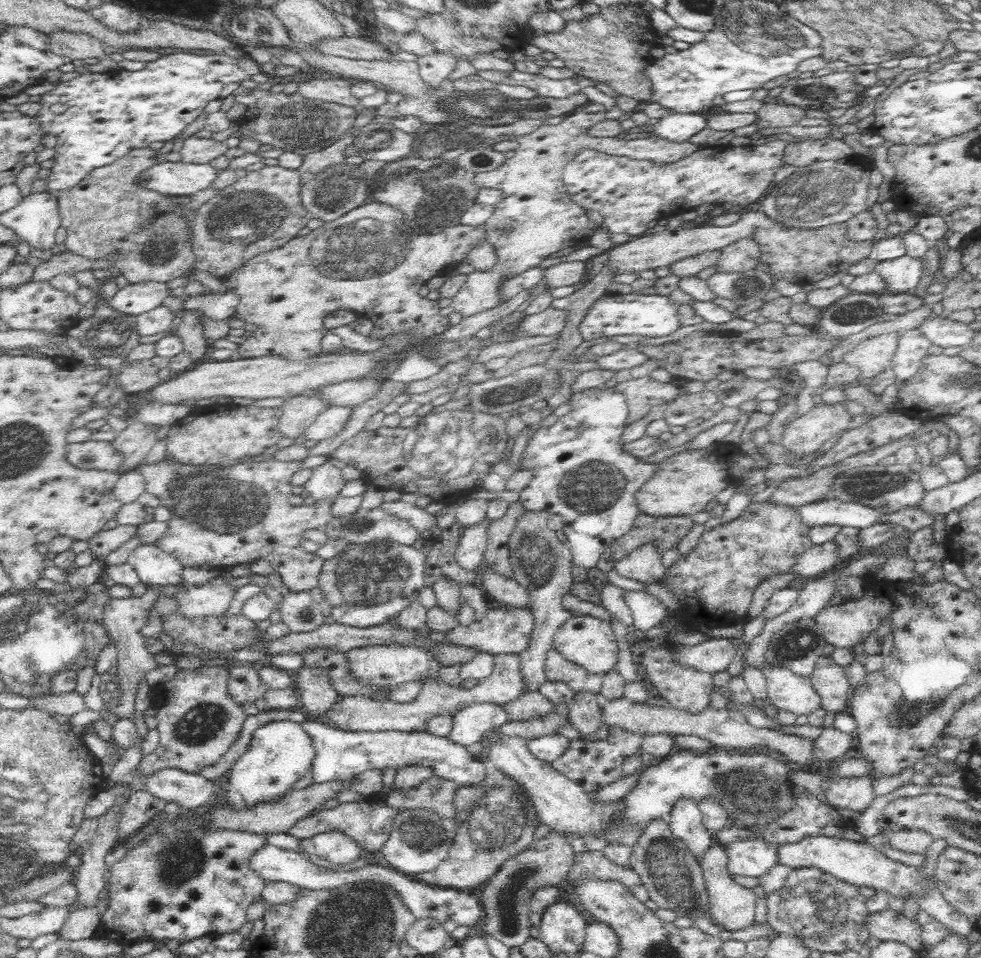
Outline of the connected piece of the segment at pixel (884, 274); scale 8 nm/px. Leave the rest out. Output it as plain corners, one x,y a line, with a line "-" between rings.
905,255
878,263
875,272
886,283
883,294
907,294
912,293
920,283
923,265
920,259

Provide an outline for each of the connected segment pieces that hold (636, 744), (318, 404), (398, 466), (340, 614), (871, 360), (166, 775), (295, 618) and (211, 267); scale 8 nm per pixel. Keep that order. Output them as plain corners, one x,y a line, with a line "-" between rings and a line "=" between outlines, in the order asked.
609,728
610,735
607,740
584,741
581,739
572,740
570,747
567,748
560,758
554,760
551,768
564,774
568,779
575,781
580,785
584,792
594,794
602,788
608,787
616,780
625,776
623,772
624,759
636,754
641,745
644,735
627,733
620,728
=
296,396
281,406
279,429
281,437
297,438
329,407
318,396
=
467,397
458,401
450,400
435,411
420,417
413,428
384,426
373,431
362,429
356,436
343,442
330,457
355,466
360,470
360,479
364,483
372,483
380,490
422,493
431,498
433,507
461,504
468,499
470,492
480,488
488,471
502,459
509,440
507,422
504,419
499,415
471,411
469,402
=
372,541
350,543
325,562
320,571
317,587
320,588
325,600
331,605
331,618
336,623
353,625
360,628
378,626
398,616
404,608
419,600
420,590
425,586
425,556
413,546
401,546
392,541
=
885,333
858,343
843,356
843,362
860,370
860,380
880,374
891,366
897,349
898,333
=
164,768
150,775
144,791
168,803
176,803
181,810
198,810
206,806
216,794
216,784
200,774
=
290,591
283,596
280,610
281,621
288,626
290,632
308,632
324,624
324,613
310,591
=
280,165
266,166
257,171
248,171
246,176
220,190
215,197
197,208
196,212
191,214
194,220
191,248
195,255
196,271
208,272
224,282
233,277
246,261
260,254
270,253
273,249
282,248
297,238
300,230
312,217
301,204
299,197
301,185
300,173
297,170
288,170

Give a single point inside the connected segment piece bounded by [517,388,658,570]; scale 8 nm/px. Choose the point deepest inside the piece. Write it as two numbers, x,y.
580,472

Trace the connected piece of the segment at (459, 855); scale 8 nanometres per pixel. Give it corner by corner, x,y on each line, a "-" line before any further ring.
492,768
480,784
458,785
454,805
457,832
450,856
435,870
415,876
426,884
470,890
488,881
508,860
528,850
536,840
536,824
541,820
528,800
528,793
500,769

